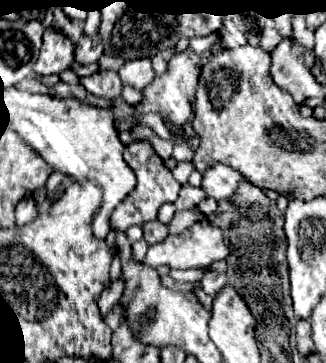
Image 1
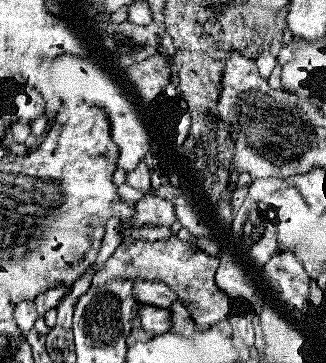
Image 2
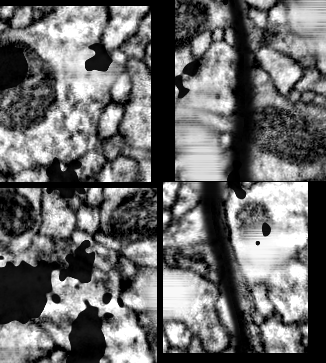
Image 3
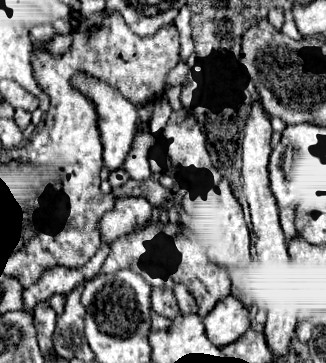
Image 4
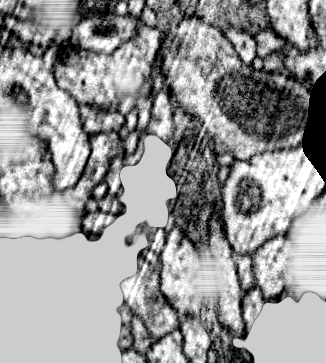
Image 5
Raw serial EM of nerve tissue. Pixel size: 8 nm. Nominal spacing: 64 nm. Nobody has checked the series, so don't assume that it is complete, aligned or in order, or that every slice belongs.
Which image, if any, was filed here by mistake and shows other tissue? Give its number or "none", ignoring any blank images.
none

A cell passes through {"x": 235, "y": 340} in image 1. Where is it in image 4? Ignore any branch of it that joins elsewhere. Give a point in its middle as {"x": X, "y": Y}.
{"x": 229, "y": 240}

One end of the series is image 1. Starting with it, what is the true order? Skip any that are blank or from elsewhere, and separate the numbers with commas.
1, 3, 5, 2, 4

